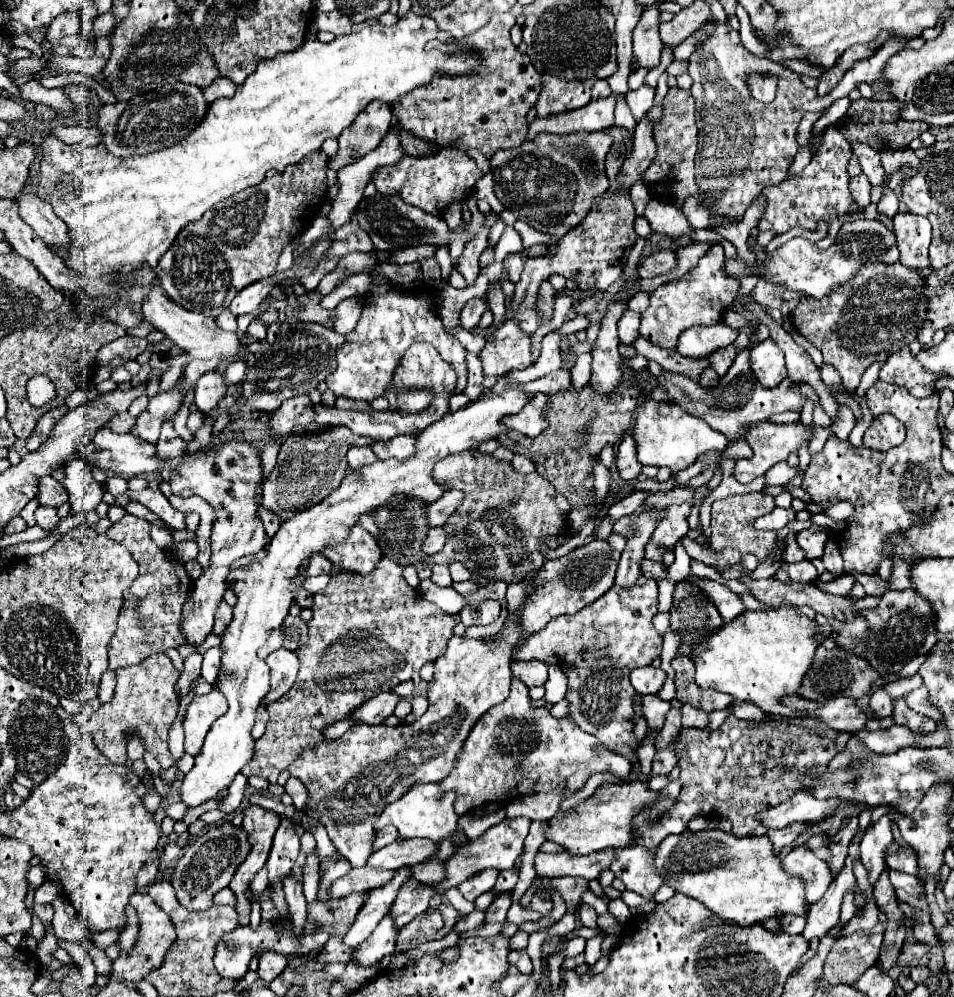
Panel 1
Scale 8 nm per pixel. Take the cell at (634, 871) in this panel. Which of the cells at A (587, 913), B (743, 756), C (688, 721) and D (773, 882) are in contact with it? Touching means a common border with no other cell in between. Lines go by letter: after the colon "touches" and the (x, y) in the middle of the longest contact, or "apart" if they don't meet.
A: apart
B: touches (645, 846)
C: apart
D: touches (656, 867)

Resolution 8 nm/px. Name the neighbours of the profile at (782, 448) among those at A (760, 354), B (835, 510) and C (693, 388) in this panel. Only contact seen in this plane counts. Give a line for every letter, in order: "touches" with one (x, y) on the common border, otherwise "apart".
A: apart
B: apart
C: touches (755, 424)

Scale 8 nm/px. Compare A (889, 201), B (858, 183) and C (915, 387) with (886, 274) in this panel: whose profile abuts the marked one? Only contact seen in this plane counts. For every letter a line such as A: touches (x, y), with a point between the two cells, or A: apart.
A: apart
B: apart
C: touches (895, 352)

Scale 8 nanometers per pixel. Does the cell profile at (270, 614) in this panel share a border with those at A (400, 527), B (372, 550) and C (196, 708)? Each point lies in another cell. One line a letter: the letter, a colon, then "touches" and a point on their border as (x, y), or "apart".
A: touches (402, 498)
B: touches (340, 541)
C: touches (216, 719)

